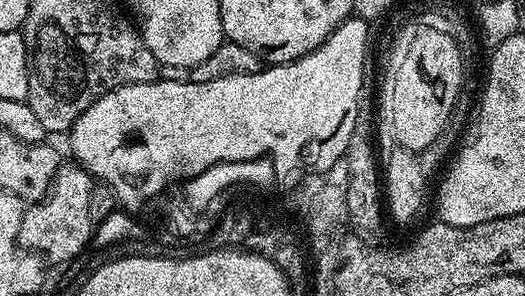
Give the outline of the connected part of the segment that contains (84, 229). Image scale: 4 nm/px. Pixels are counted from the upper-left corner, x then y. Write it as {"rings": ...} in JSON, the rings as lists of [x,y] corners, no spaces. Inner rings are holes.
{"rings":[[[78,163],[60,164],[51,192],[38,203],[24,208],[19,243],[24,249],[42,255],[48,262],[71,261],[92,244],[93,222],[89,219],[89,195],[93,178]]]}

